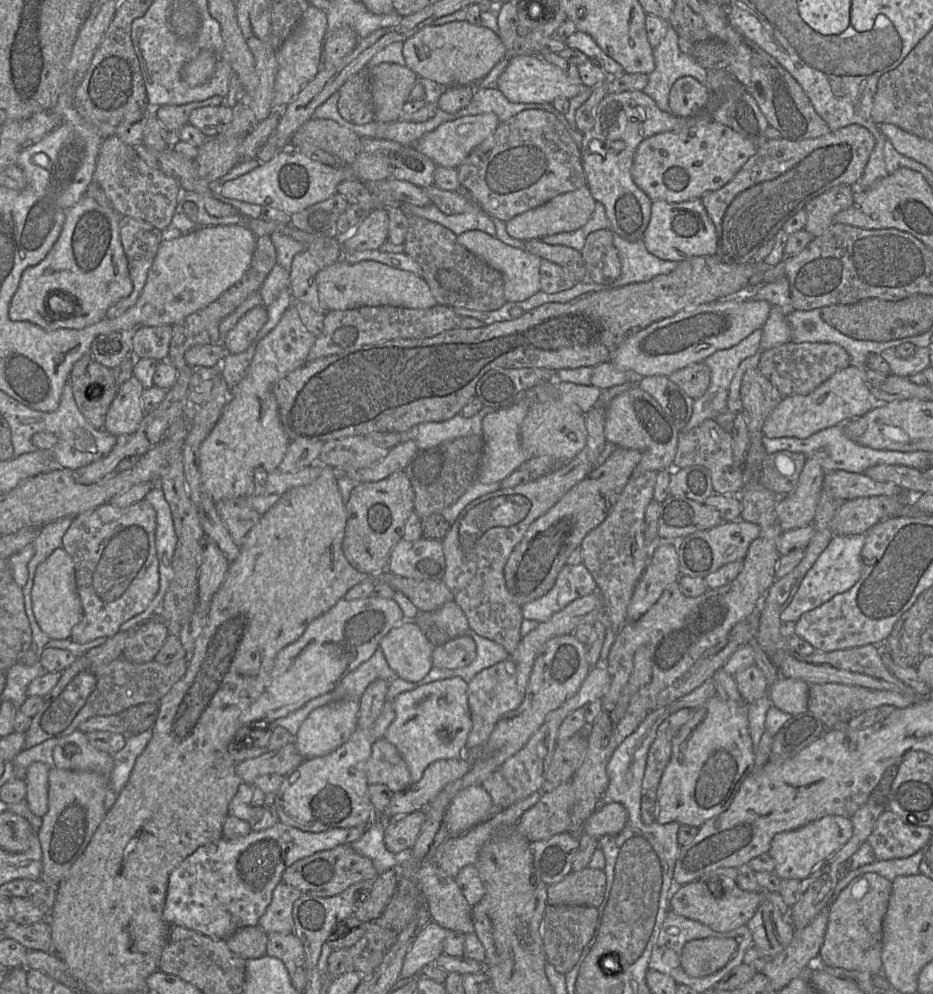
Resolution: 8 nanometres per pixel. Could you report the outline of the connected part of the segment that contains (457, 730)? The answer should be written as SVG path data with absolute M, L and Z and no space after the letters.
M461 677L420 685L400 693L392 702L396 715L384 737L404 759L412 783L419 781L425 769L434 761L464 755L472 721L468 705L468 683Z

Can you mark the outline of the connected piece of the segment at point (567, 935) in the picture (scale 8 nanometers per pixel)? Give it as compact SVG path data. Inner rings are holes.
M547 904L541 924L541 937L547 961L559 973L565 975L577 964L584 947L594 936L597 922L598 910L595 907Z

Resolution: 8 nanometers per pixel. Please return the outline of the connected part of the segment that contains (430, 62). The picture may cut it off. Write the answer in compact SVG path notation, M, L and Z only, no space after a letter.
M465 20L421 28L403 42L402 53L405 66L418 77L449 87L478 84L504 58L505 48L491 29Z

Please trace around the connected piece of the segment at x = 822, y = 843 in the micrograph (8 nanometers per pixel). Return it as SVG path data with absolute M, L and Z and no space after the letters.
M828 815L798 829L776 834L767 852L775 861L774 873L780 879L806 880L820 864L850 840L852 832L853 824L850 818Z

